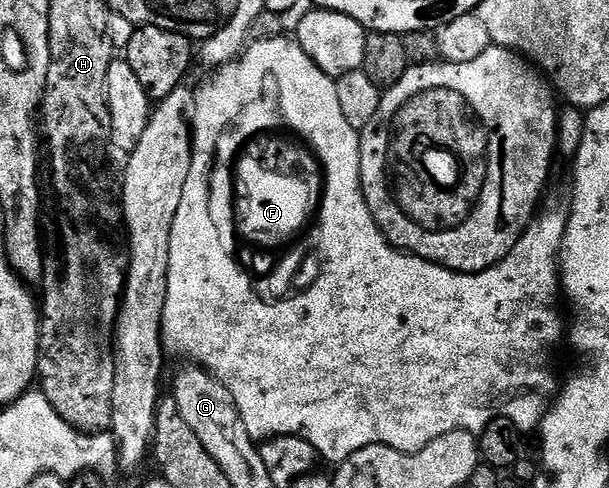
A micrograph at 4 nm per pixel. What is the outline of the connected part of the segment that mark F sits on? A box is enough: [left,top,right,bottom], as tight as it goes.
[162,38,568,466]

